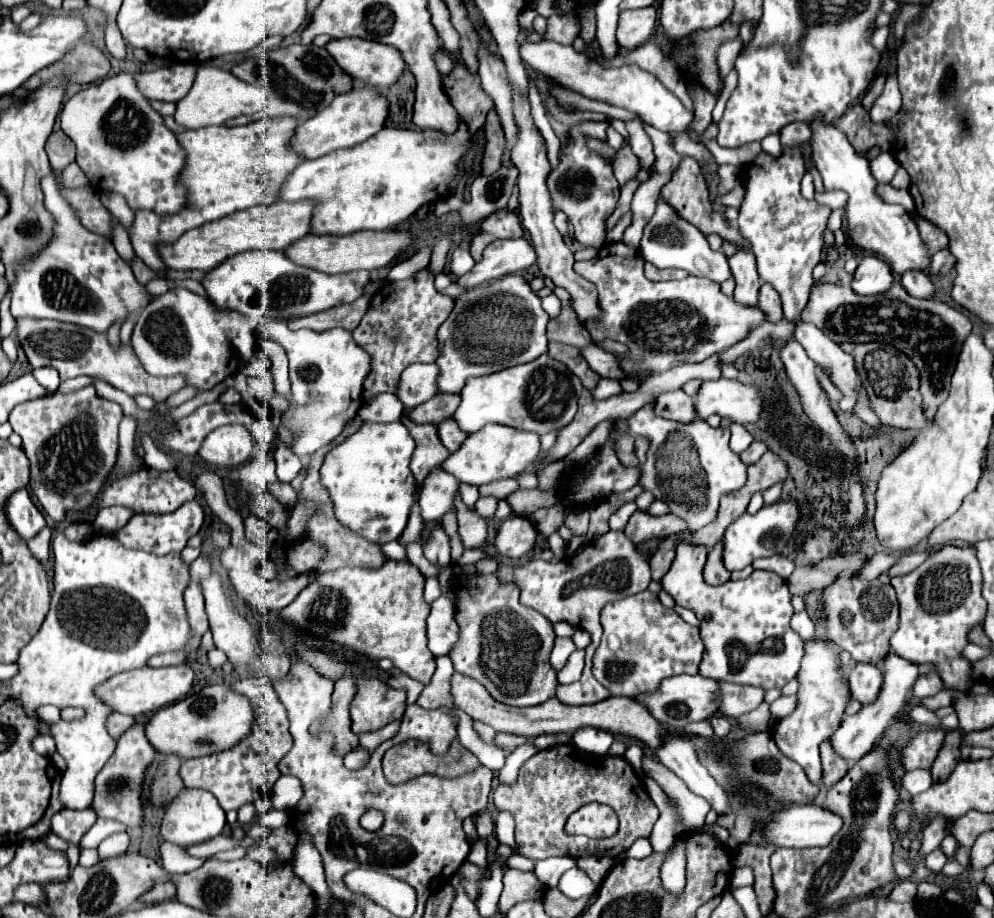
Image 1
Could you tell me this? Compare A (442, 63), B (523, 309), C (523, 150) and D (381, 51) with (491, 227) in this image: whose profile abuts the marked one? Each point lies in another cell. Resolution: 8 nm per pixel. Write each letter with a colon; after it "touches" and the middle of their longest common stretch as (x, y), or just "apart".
A: apart
B: apart
C: touches (520, 219)
D: apart

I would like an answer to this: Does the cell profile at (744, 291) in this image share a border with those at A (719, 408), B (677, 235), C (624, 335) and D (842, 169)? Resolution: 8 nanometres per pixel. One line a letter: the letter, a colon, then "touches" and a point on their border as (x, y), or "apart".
A: apart
B: touches (729, 267)
C: touches (743, 304)
D: apart

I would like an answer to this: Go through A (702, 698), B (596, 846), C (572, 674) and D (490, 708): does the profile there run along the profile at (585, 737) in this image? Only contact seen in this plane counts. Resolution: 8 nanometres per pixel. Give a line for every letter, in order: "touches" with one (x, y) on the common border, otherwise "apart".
A: apart
B: touches (587, 751)
C: apart
D: touches (594, 727)

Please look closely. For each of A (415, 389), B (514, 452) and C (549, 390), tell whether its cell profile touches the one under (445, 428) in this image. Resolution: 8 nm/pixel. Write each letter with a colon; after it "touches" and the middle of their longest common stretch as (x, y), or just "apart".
A: apart
B: touches (459, 445)
C: touches (459, 427)

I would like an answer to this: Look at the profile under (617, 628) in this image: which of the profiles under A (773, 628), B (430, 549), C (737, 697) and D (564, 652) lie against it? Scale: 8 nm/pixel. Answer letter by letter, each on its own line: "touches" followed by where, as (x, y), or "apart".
A: touches (703, 648)
B: apart
C: apart
D: apart

